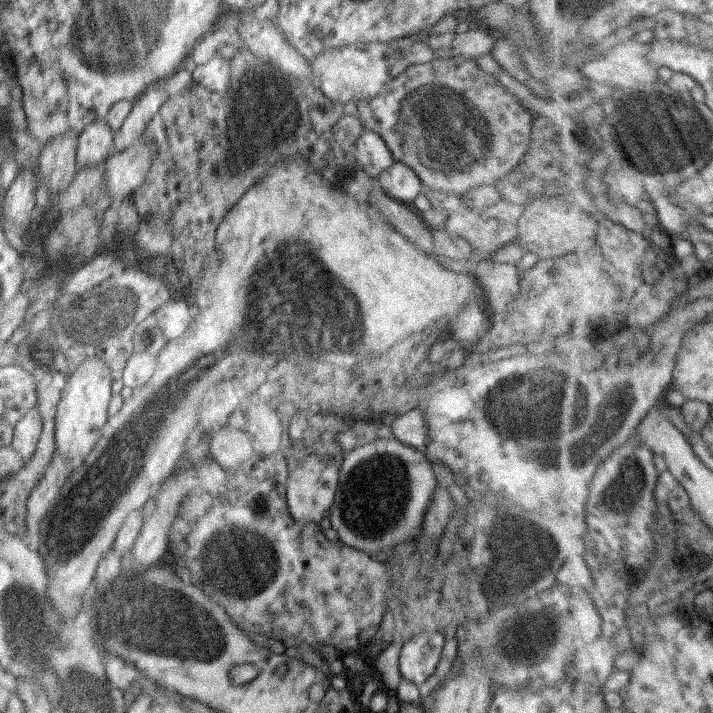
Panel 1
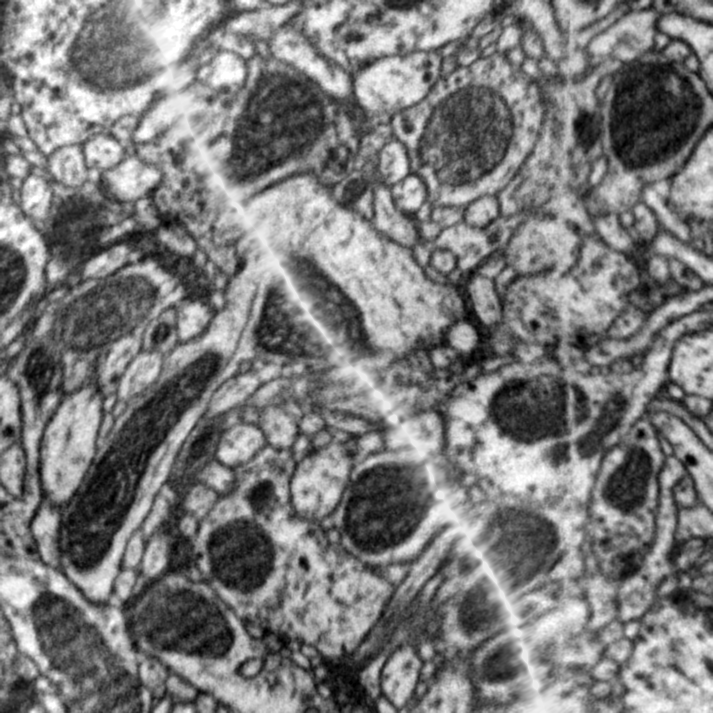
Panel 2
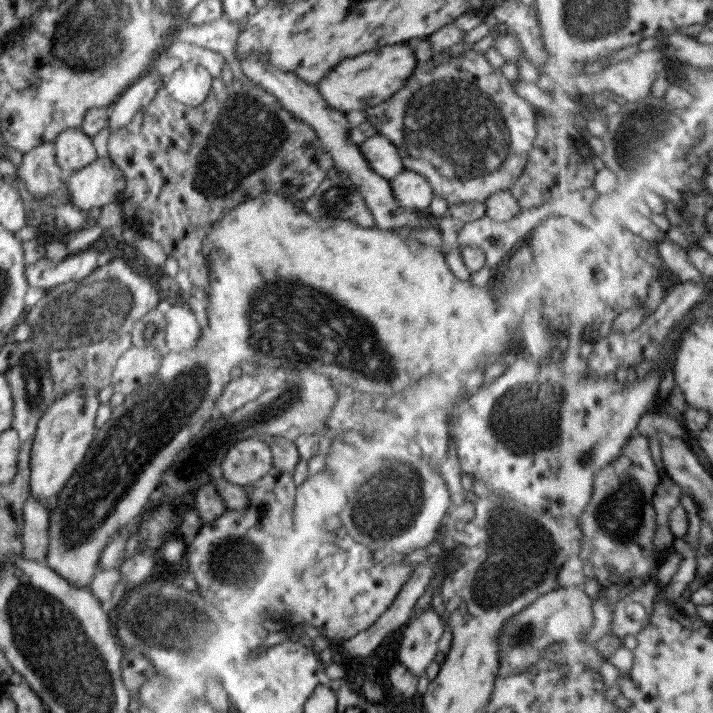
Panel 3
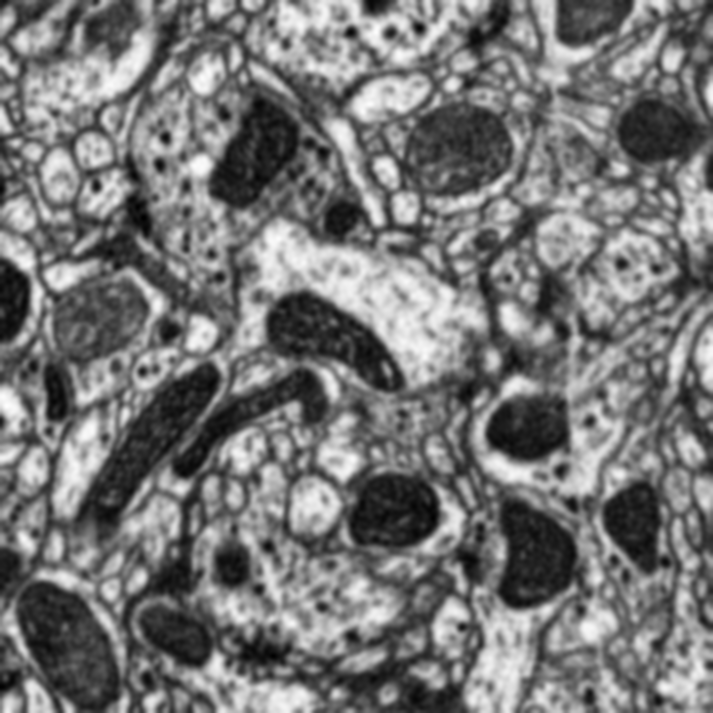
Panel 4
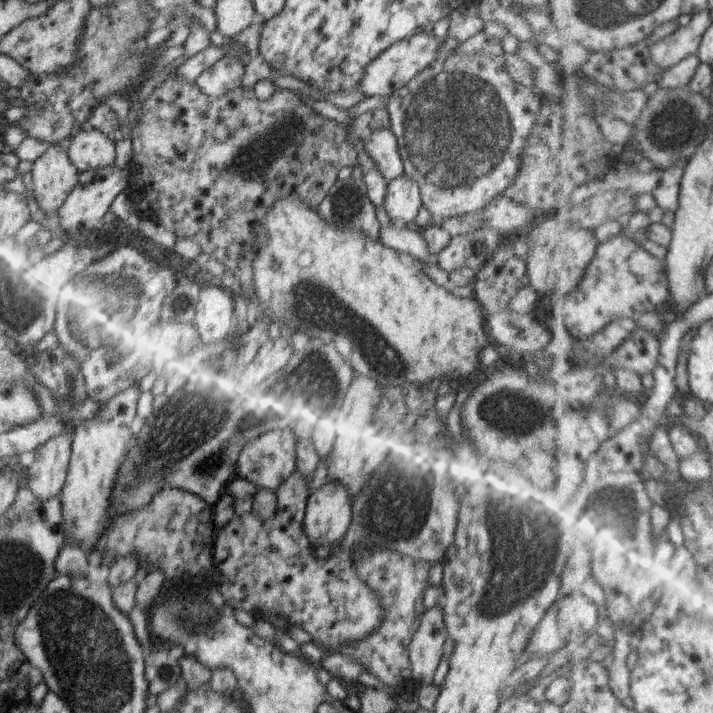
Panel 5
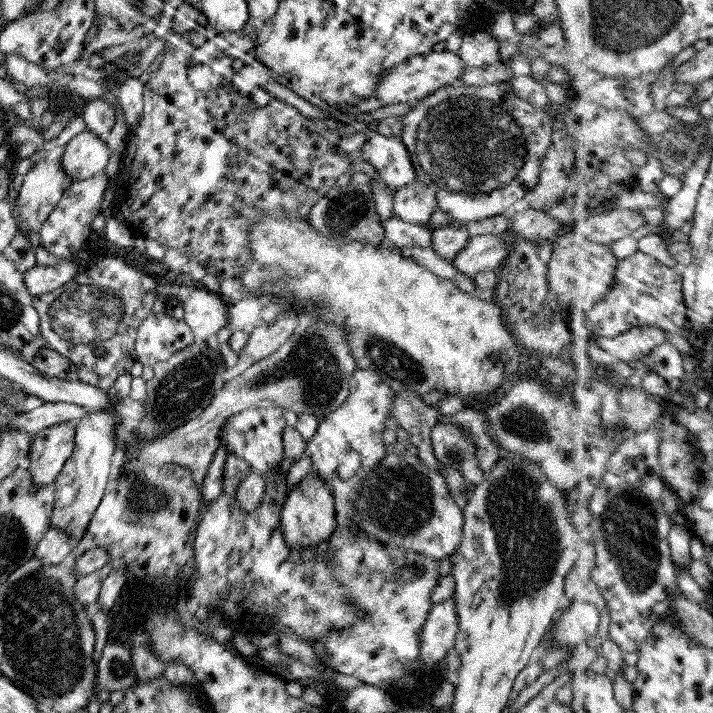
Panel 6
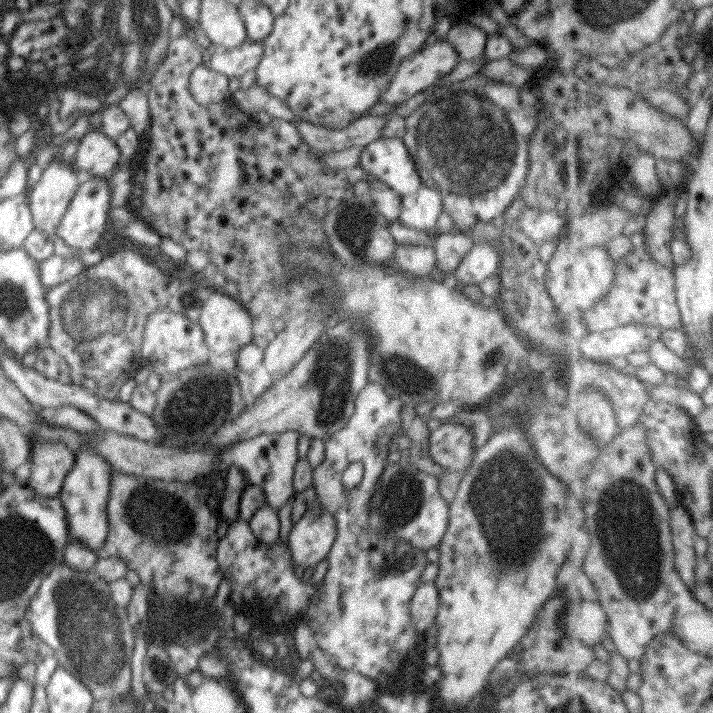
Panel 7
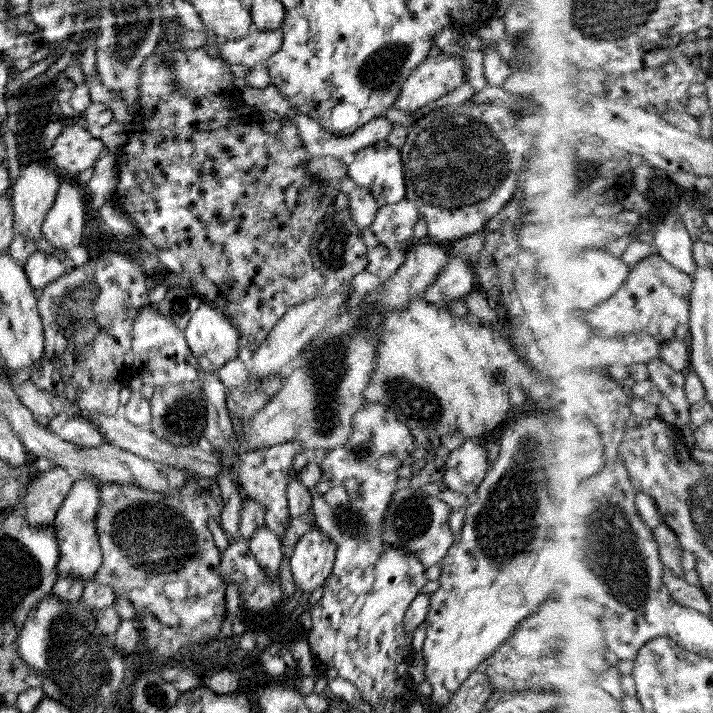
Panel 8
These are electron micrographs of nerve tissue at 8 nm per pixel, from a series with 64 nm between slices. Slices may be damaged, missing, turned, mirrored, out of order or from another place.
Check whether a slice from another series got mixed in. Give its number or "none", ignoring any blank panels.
none

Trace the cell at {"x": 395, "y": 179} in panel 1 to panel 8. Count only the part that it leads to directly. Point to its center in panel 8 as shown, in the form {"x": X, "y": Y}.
{"x": 393, "y": 225}

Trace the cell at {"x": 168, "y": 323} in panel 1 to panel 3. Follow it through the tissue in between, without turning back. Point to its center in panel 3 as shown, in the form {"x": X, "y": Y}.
{"x": 182, "y": 327}

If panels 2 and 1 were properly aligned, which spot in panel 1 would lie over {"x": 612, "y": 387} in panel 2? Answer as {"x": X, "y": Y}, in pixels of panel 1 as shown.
{"x": 616, "y": 389}

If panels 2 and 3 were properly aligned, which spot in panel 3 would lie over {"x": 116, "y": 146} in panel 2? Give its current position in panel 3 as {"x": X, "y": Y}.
{"x": 87, "y": 141}

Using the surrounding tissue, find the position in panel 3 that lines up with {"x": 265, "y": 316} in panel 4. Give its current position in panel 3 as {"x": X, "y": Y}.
{"x": 252, "y": 313}

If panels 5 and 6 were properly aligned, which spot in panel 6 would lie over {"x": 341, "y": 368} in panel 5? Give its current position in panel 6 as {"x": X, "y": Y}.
{"x": 338, "y": 361}

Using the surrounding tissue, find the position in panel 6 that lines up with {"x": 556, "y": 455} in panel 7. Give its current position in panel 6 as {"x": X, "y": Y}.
{"x": 564, "y": 469}

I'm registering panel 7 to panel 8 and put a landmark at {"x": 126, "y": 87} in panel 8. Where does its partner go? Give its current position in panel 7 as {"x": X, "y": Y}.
{"x": 143, "y": 97}

